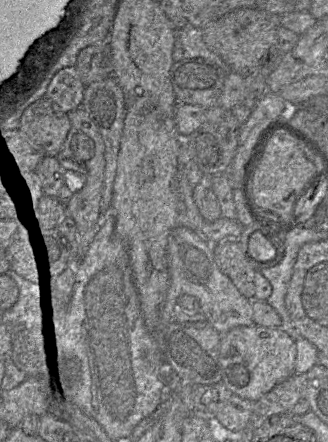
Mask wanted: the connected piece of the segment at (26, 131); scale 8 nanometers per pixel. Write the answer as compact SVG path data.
M42 98L26 109L19 131L38 147L43 156L56 157L70 130L67 114L61 113L48 99Z

